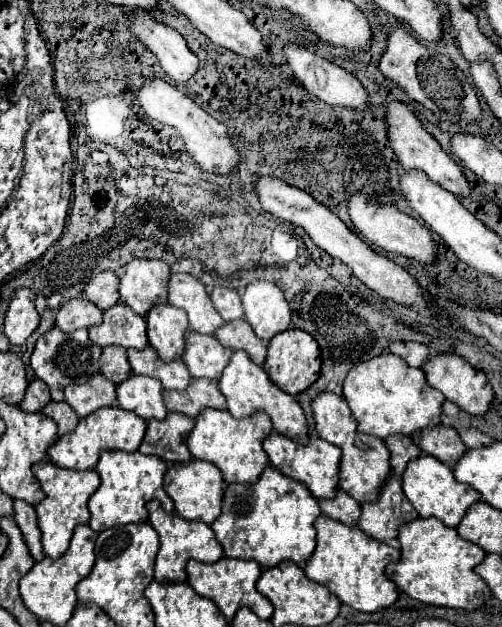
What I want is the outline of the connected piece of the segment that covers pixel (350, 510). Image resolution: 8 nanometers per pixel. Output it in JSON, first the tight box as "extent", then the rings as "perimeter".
{"extent":[319,491,361,525],"perimeter":[[[337,491],[335,499],[319,501],[319,507],[331,519],[337,519],[339,523],[345,523],[345,525],[357,525],[359,515],[361,515],[359,503],[353,501],[345,491]]]}

